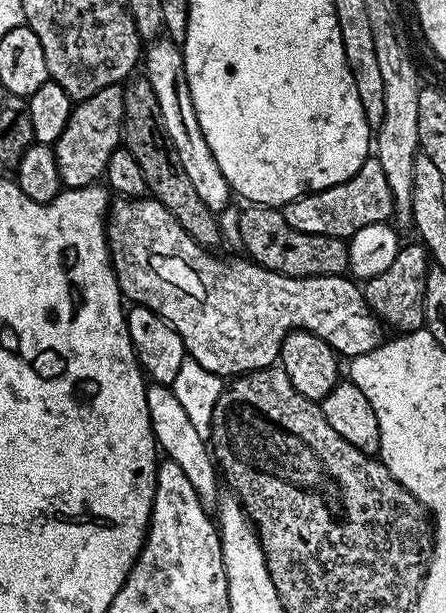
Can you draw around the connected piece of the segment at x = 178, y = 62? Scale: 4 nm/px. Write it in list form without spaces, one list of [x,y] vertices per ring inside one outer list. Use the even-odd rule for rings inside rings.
[[[160,36],[147,43],[142,54],[142,66],[145,66],[146,77],[154,96],[158,96],[158,108],[162,112],[161,126],[170,136],[170,144],[174,144],[174,152],[178,152],[178,164],[186,168],[186,180],[194,184],[194,192],[202,199],[202,204],[213,212],[221,212],[230,206],[234,191],[228,185],[226,176],[222,176],[222,168],[218,168],[218,160],[214,160],[214,152],[210,152],[210,144],[206,144],[206,136],[202,136],[202,124],[198,124],[198,116],[194,112],[194,100],[190,100],[190,88],[184,71],[184,52],[177,43],[167,36]]]

